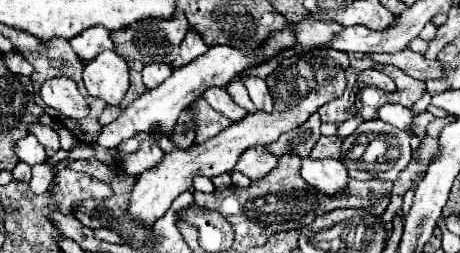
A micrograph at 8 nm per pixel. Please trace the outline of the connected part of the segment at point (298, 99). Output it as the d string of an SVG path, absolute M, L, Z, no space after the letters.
M326 47L282 61L282 65L266 79L274 99L274 111L272 113L258 111L254 115L248 115L244 121L232 123L230 127L226 127L206 143L194 143L186 151L174 149L172 153L166 153L164 159L156 167L152 167L152 171L144 171L144 175L138 177L130 197L130 207L128 207L130 217L146 225L152 225L170 209L172 201L180 193L192 187L192 179L196 175L212 179L216 175L228 173L232 171L232 167L248 147L274 143L282 133L288 133L306 123L308 117L316 113L324 103L342 97L346 89L346 75L344 75L346 69L348 69L348 55Z

